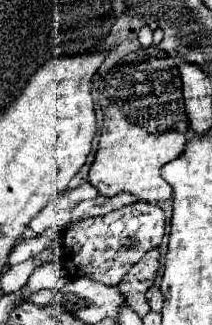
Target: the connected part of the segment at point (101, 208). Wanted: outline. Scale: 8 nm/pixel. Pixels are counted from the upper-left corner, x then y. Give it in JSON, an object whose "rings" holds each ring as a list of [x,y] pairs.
{"rings":[[[117,194],[113,198],[107,198],[107,196],[97,196],[93,200],[83,200],[79,202],[73,210],[71,210],[71,224],[77,222],[77,220],[83,220],[83,218],[89,218],[89,216],[103,216],[103,214],[109,214],[125,204],[131,204],[135,202],[137,198],[131,196],[131,194]]]}

